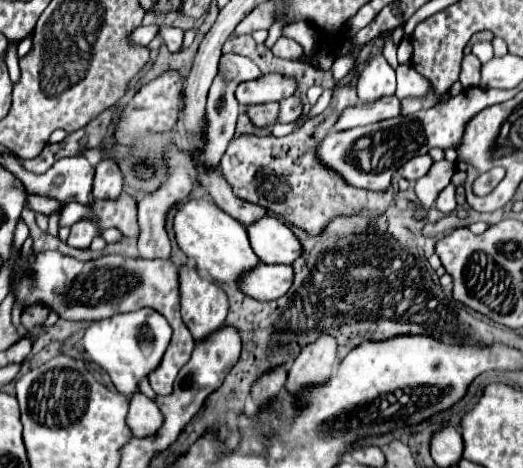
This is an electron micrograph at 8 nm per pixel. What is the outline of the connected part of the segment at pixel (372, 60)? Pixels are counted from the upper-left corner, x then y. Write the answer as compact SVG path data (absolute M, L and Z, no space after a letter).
M381 53L369 57L365 69L357 79L357 91L361 103L395 93L395 69L385 61Z

